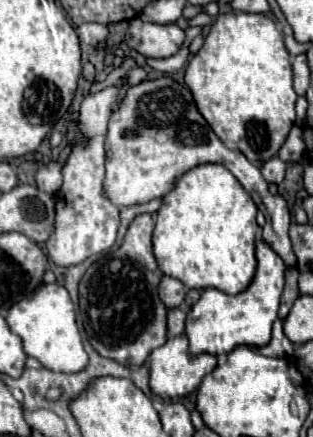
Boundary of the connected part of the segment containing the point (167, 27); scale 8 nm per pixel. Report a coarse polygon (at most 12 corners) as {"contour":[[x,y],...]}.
{"contour":[[129,20],[125,42],[147,58],[169,58],[183,46],[177,24]]}

